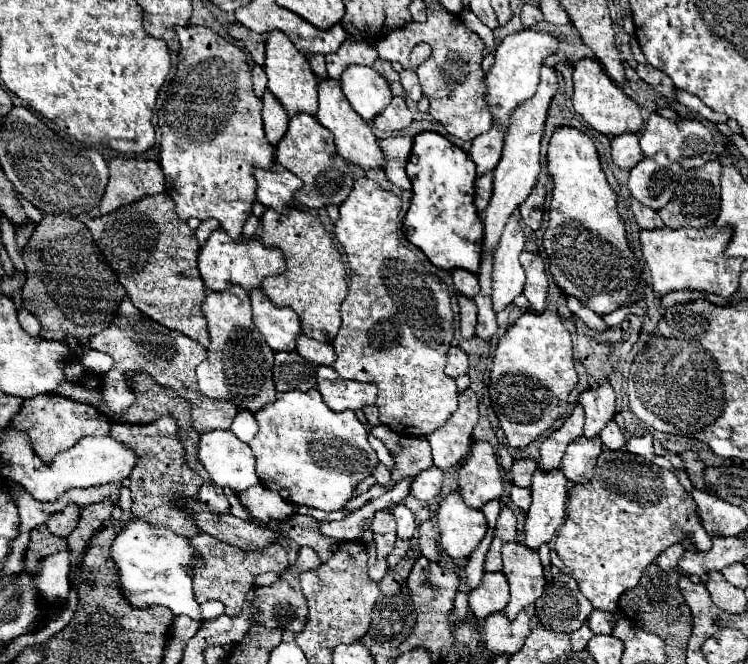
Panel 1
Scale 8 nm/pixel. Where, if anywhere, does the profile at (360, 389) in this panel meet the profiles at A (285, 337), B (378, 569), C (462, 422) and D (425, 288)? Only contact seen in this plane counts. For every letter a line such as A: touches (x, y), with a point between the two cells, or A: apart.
A: apart
B: apart
C: apart
D: touches (358, 381)

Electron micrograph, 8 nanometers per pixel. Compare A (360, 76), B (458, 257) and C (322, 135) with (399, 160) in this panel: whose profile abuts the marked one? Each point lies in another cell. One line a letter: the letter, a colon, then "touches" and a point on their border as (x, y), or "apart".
A: apart
B: touches (406, 165)
C: apart

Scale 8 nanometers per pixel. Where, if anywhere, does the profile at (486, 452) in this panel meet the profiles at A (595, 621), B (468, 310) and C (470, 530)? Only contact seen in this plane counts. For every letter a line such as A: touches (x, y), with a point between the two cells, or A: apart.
A: apart
B: apart
C: touches (465, 503)

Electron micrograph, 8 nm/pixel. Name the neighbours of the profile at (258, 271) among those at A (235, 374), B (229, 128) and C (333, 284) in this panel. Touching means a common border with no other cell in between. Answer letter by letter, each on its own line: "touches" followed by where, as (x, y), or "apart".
A: touches (228, 287)
B: touches (229, 235)
C: touches (282, 255)

